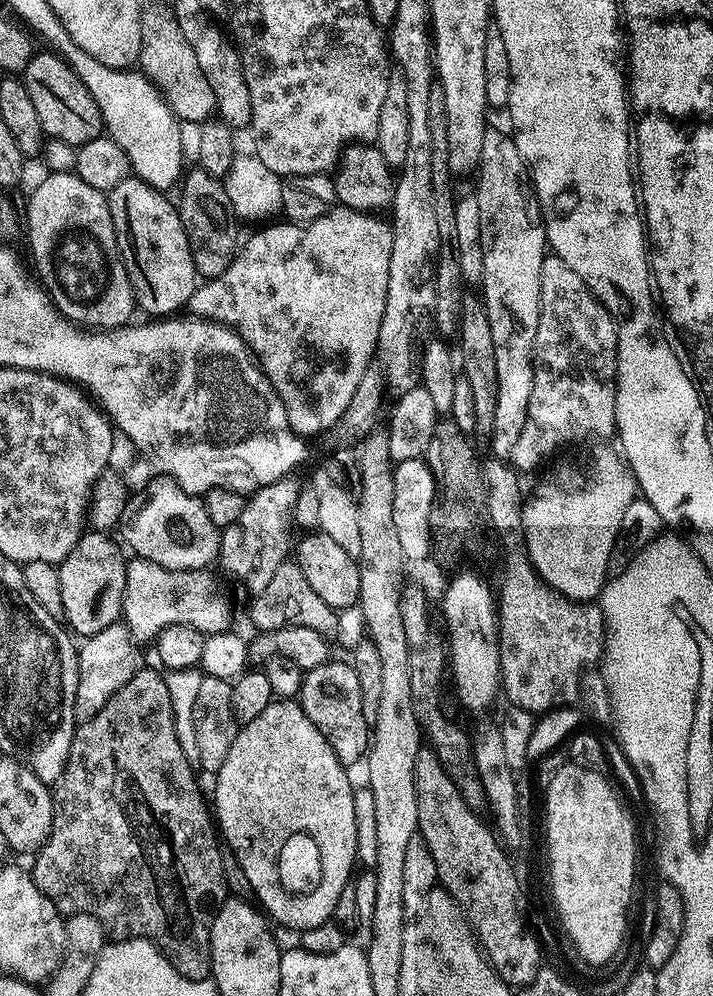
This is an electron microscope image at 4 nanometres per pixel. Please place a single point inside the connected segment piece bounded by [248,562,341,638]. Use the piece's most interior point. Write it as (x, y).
(288, 600)

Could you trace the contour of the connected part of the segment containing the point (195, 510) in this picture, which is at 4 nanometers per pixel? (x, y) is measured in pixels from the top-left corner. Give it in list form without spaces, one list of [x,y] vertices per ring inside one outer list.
[[[157,475],[144,488],[140,497],[129,499],[128,510],[124,513],[122,529],[124,528],[123,543],[133,548],[135,555],[141,560],[158,562],[158,566],[169,568],[172,572],[181,572],[191,568],[208,568],[211,560],[215,561],[220,555],[221,529],[210,522],[210,514],[206,514],[206,506],[200,496],[192,496],[178,482],[167,476]]]

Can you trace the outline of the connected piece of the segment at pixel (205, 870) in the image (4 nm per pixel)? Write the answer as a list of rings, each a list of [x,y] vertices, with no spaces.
[[[141,667],[139,672],[94,714],[94,718],[83,721],[77,727],[68,761],[64,767],[64,773],[60,775],[52,793],[52,829],[48,835],[48,841],[38,849],[34,859],[30,864],[30,871],[38,890],[54,902],[54,906],[65,917],[73,916],[79,912],[90,914],[102,922],[105,933],[113,941],[118,940],[148,940],[155,944],[164,957],[182,974],[191,980],[207,980],[212,974],[212,943],[210,942],[210,930],[216,917],[216,911],[229,899],[230,893],[223,877],[222,847],[221,837],[218,835],[217,825],[214,823],[213,813],[210,811],[210,804],[204,801],[204,796],[200,793],[200,784],[196,781],[198,772],[186,760],[186,755],[182,752],[178,744],[178,736],[175,734],[174,712],[171,710],[170,695],[167,690],[164,676],[155,667]]]

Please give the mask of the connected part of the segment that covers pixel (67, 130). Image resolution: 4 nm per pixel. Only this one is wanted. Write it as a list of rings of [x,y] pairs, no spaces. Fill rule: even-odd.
[[[37,51],[22,73],[30,102],[34,102],[34,111],[38,113],[38,122],[42,122],[45,137],[77,146],[100,138],[105,126],[98,110],[98,102],[94,102],[90,90],[86,90],[78,74],[74,74],[74,70],[65,60],[55,51],[45,51]]]

